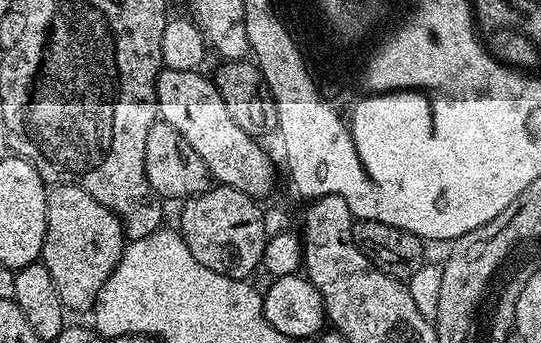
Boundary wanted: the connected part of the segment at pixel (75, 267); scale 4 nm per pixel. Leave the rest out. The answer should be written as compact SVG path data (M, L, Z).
M54 185L48 189L46 223L42 260L50 279L54 279L54 287L58 287L58 299L62 299L65 310L91 310L124 254L122 223L112 210L102 207L94 195L77 185Z

